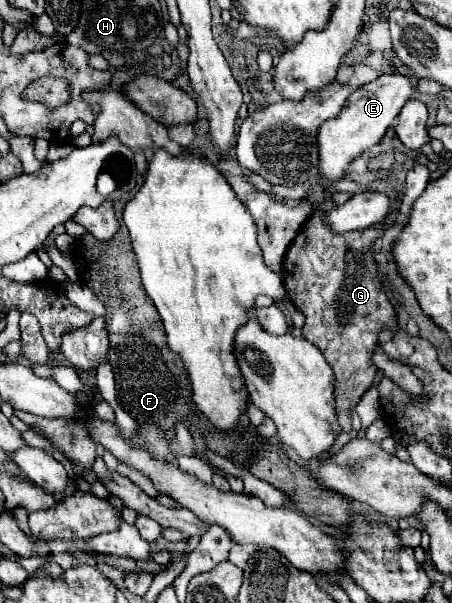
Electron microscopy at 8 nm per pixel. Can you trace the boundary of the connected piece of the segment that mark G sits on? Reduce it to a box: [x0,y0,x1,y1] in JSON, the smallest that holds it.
[284,208,396,432]

